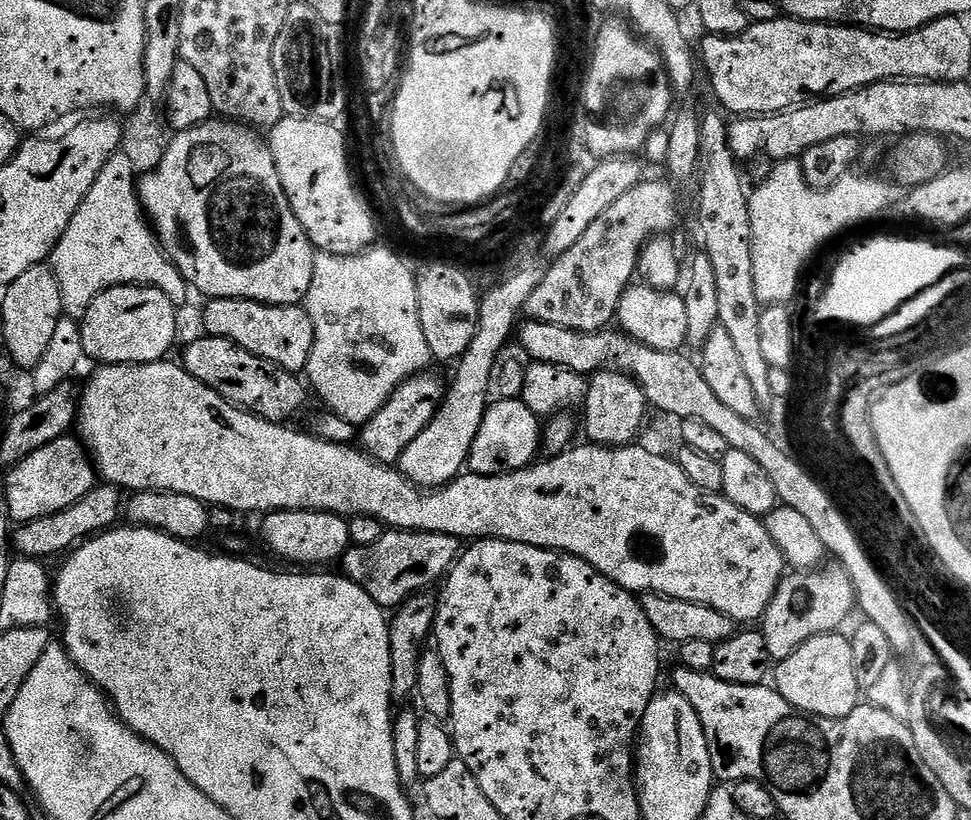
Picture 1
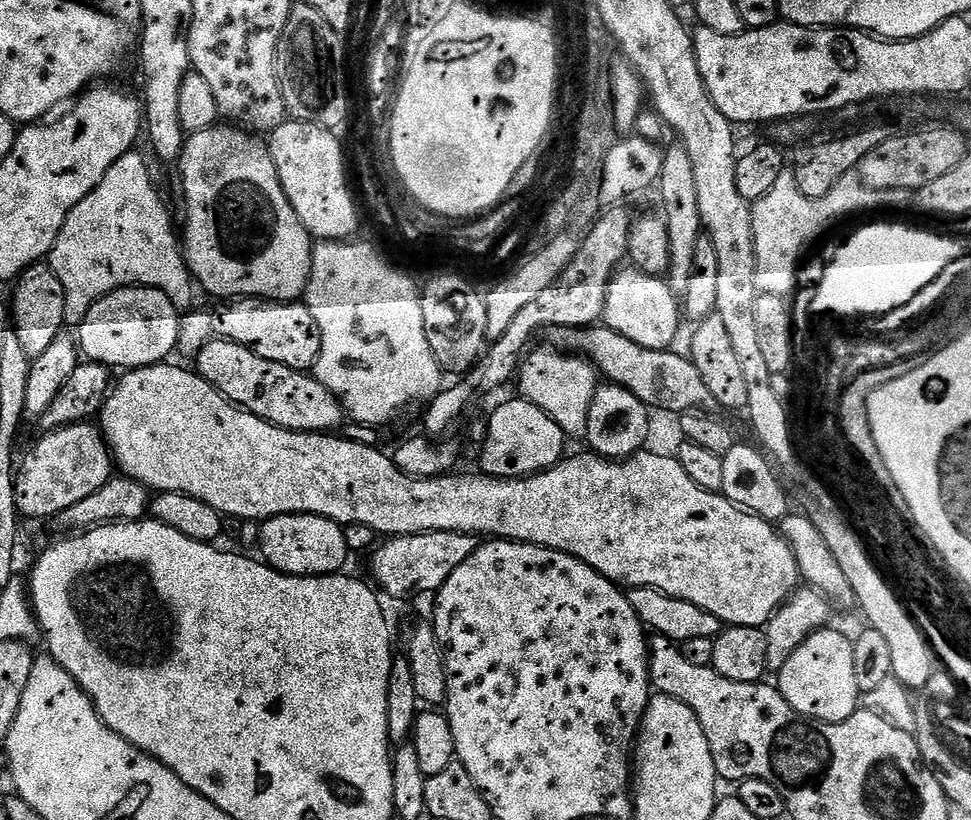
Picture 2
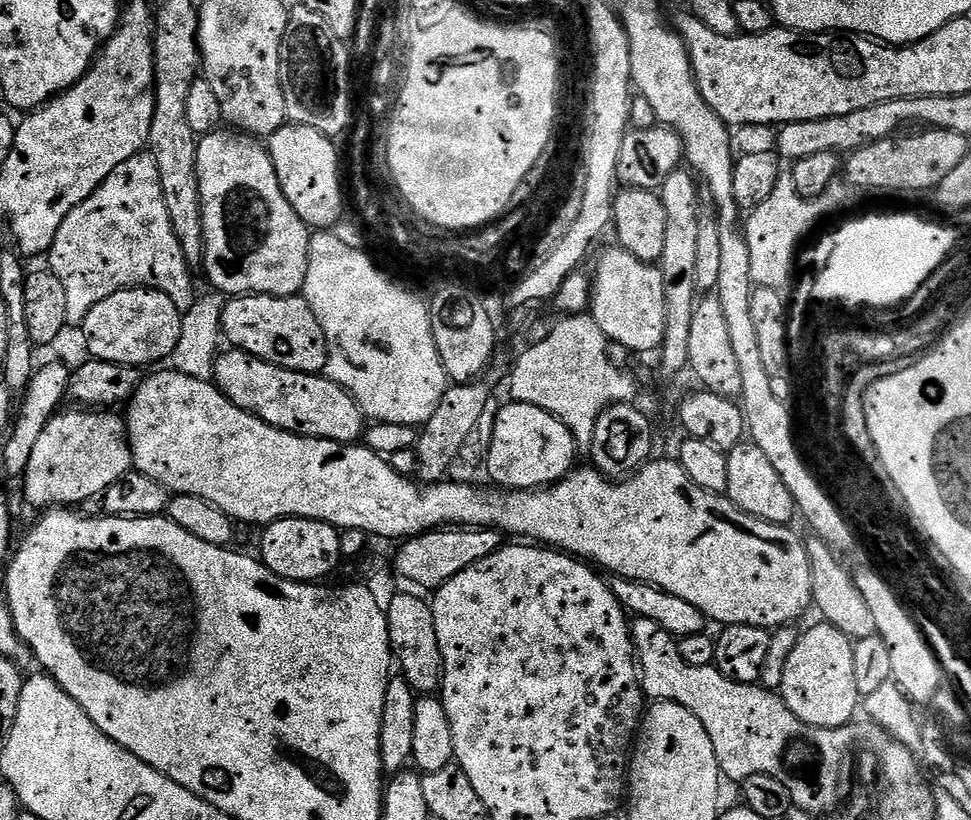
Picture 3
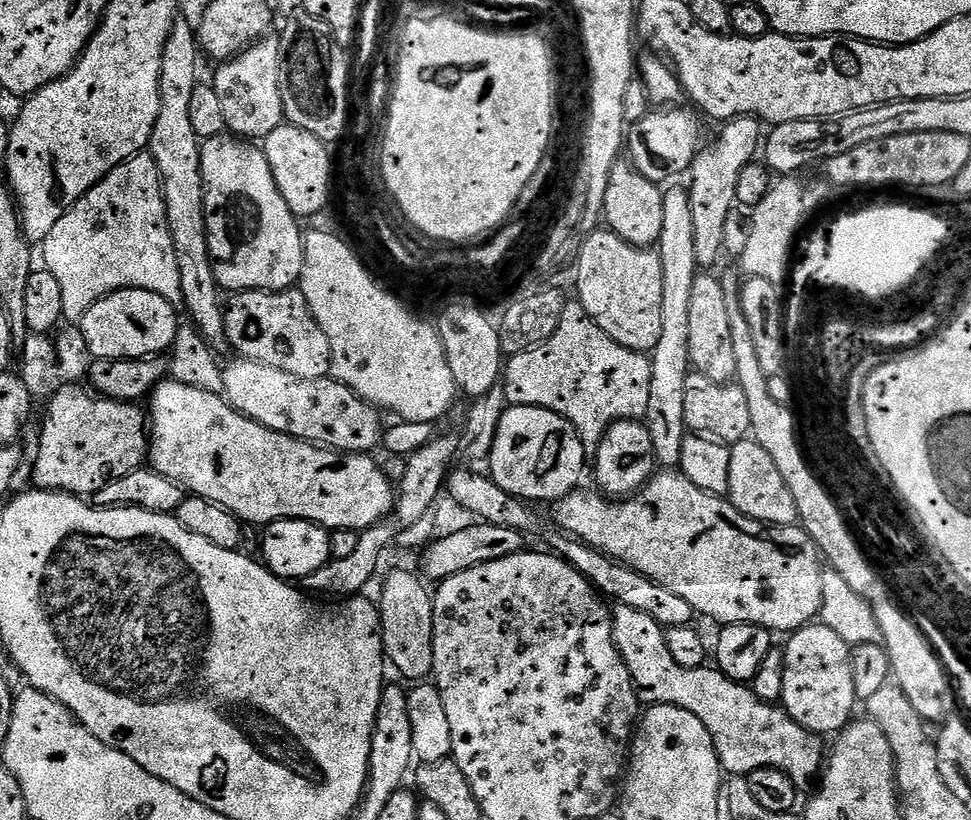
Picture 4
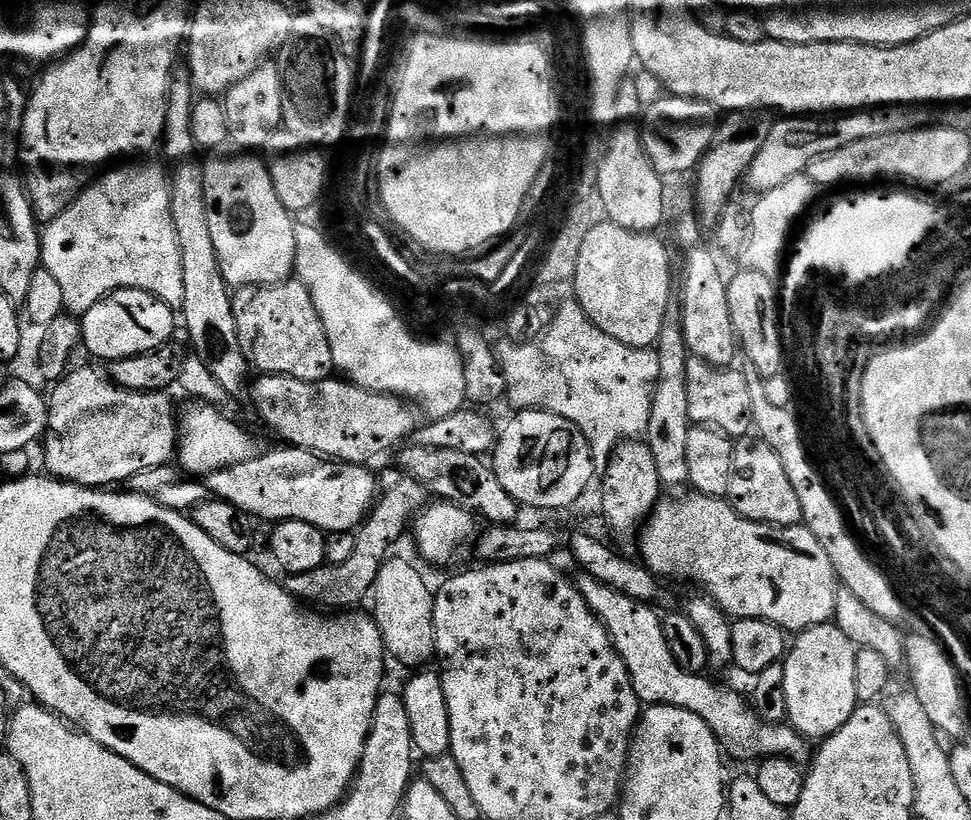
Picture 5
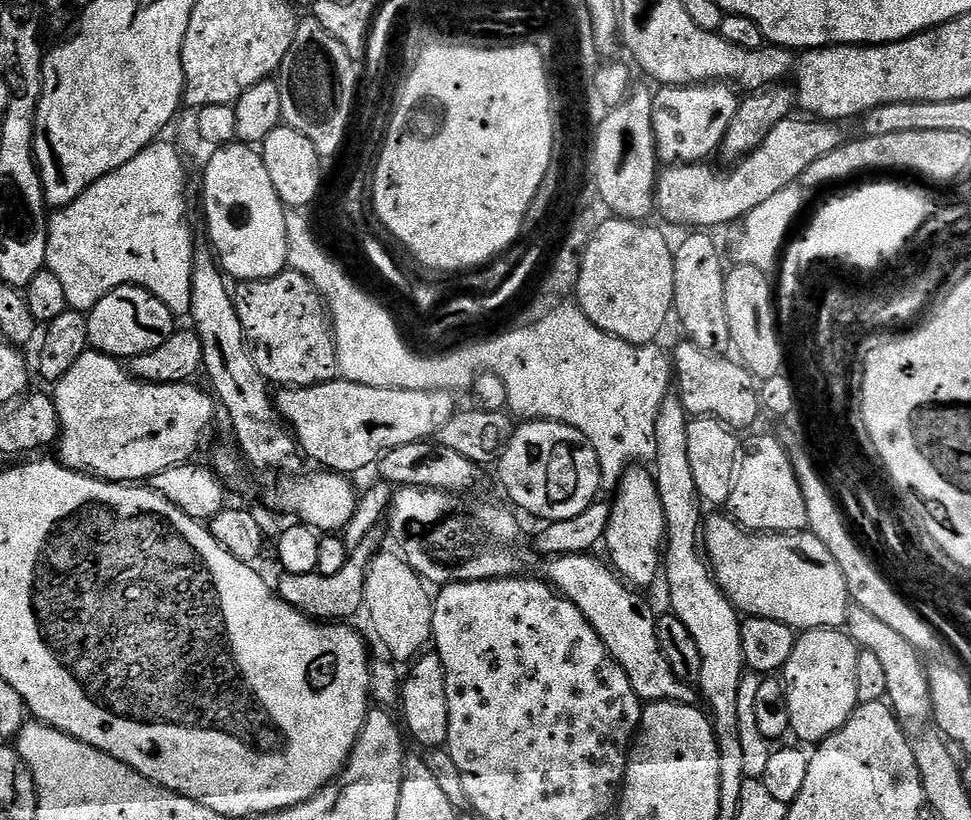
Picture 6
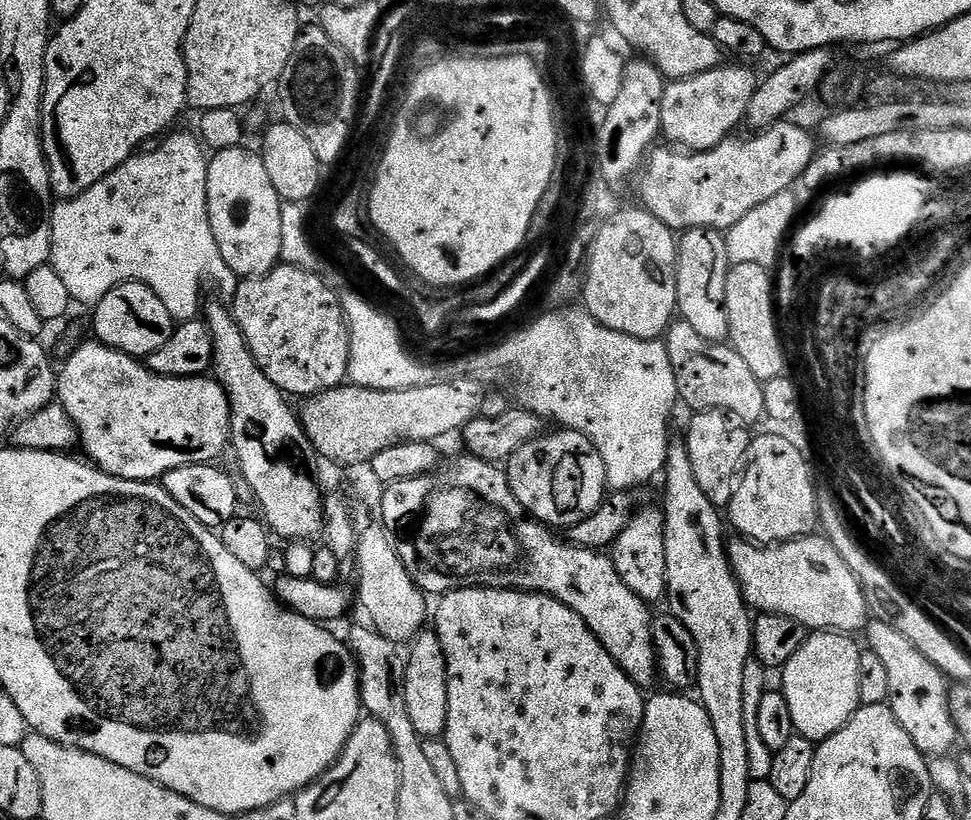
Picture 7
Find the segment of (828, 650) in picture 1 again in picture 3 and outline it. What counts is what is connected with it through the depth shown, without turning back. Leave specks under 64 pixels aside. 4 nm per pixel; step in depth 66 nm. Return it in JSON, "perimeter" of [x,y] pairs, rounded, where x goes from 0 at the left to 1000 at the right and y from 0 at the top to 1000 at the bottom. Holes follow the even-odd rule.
{"perimeter":[[[843,759],[837,763],[833,771],[825,770],[823,772],[818,793],[814,793],[814,802],[809,802],[809,822],[805,822],[805,837],[801,840],[801,846],[809,856],[809,861],[814,866],[818,866],[818,871],[822,871],[822,876],[826,876],[826,880],[830,880],[834,885],[847,885],[848,888],[868,888],[871,883],[878,882],[882,868],[882,861],[887,857],[888,851],[884,846],[884,835],[880,832],[880,793],[877,791],[878,782],[873,779],[871,773],[867,773],[867,768],[863,768],[858,761],[852,759]]]}

